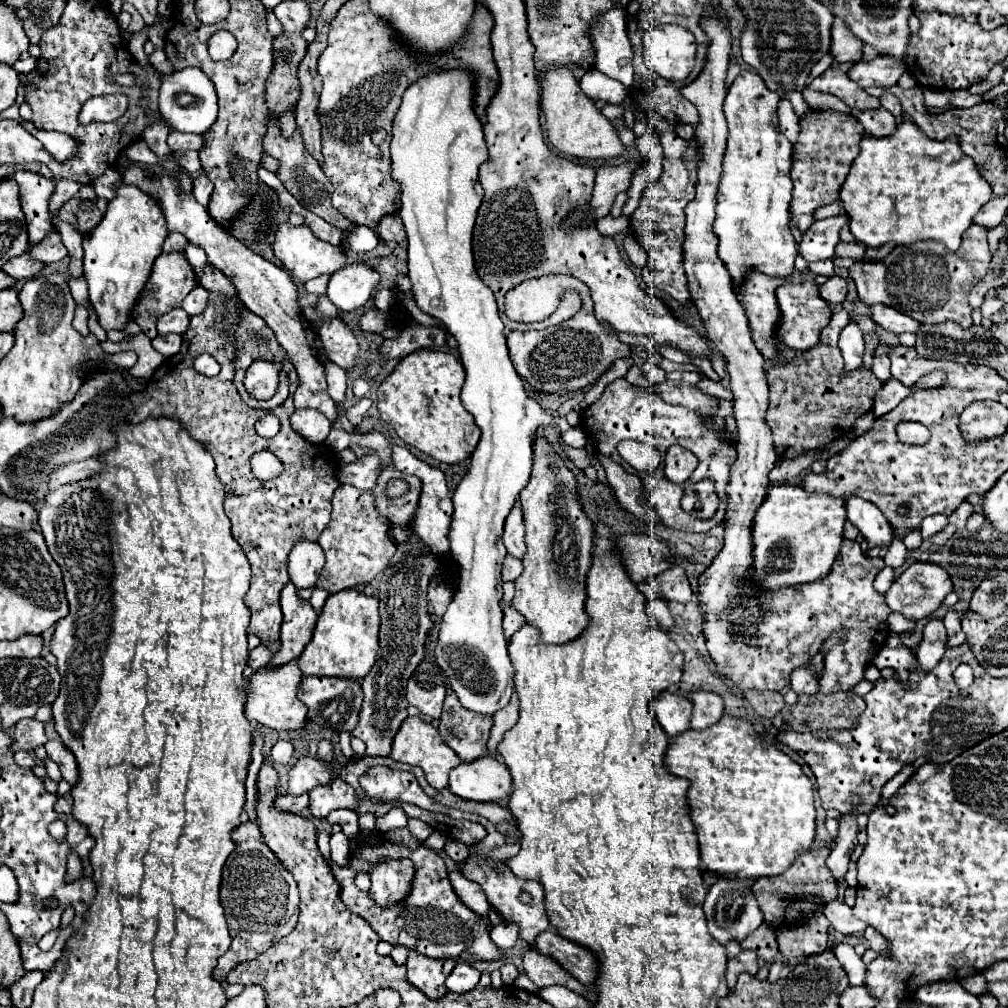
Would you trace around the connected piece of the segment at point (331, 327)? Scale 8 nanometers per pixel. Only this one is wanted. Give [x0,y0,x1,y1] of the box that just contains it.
[320,320,360,370]

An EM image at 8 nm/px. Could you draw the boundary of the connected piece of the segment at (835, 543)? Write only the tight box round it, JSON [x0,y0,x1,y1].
[750,484,846,592]

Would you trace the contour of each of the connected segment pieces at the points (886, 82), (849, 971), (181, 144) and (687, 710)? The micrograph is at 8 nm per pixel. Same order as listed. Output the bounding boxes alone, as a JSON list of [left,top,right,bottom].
[[848,56,904,88],[834,942,866,986],[168,132,204,152],[652,692,692,736]]

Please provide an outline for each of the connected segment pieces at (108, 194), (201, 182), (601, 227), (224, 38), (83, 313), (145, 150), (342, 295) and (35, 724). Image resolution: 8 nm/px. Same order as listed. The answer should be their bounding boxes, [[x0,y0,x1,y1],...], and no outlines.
[[92,168,120,200],[194,174,212,206],[596,216,628,236],[208,32,236,60],[72,306,90,336],[126,140,160,164],[328,260,380,312],[14,718,46,750]]

